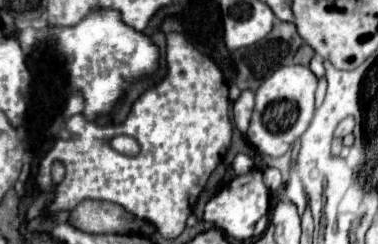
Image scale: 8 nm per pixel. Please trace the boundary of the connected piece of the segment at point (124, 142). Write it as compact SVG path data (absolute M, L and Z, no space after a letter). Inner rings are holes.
M125 135L113 137L109 141L109 144L116 151L127 156L136 156L140 151L140 146L137 141Z

